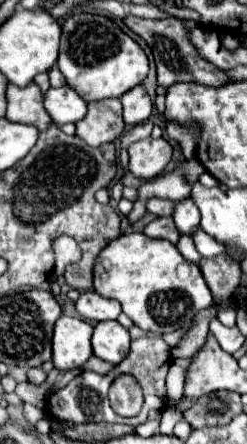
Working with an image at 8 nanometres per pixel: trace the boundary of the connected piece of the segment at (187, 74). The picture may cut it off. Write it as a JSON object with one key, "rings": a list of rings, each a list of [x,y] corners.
{"rings":[[[126,17],[124,23],[150,45],[156,71],[158,71],[158,85],[170,87],[178,81],[194,81],[206,87],[224,87],[226,83],[230,83],[230,77],[226,75],[226,71],[214,67],[212,63],[206,63],[206,59],[202,59],[202,55],[194,51],[194,45],[190,43],[190,39],[186,39],[186,23],[182,19],[168,17],[168,19],[152,21],[152,19],[140,19],[140,17]]]}

